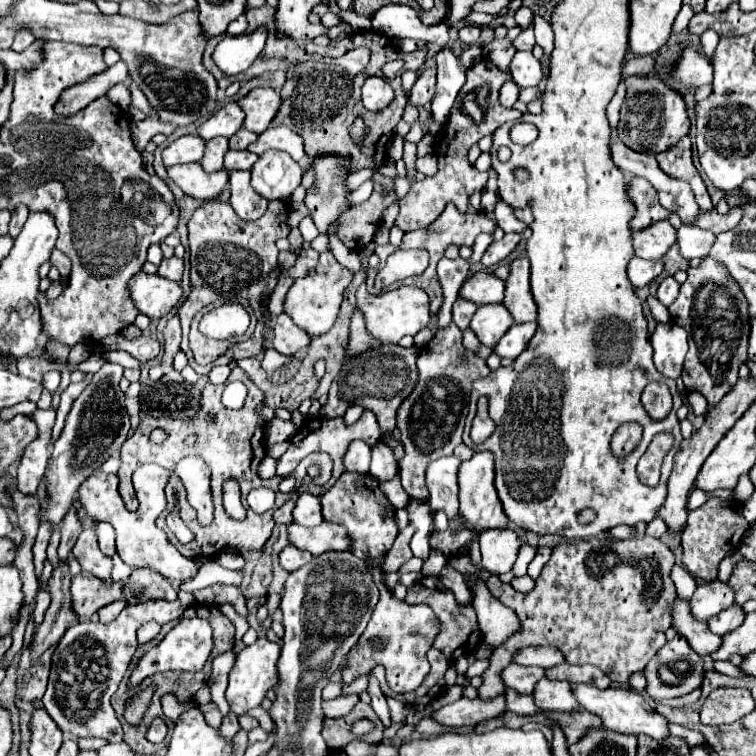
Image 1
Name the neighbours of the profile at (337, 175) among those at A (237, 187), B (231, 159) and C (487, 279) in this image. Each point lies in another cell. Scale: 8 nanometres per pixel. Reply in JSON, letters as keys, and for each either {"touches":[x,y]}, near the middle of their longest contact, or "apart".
{"A":"apart","B":"apart","C":"apart"}

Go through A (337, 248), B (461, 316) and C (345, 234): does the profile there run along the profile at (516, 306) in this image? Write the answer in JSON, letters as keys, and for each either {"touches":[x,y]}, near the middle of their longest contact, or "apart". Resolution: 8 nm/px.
{"A":"apart","B":"apart","C":"apart"}

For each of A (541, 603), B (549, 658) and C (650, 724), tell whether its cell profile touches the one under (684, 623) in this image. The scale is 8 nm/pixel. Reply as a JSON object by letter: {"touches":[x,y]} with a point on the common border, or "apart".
{"A":{"touches":[671,611]},"B":"apart","C":"apart"}

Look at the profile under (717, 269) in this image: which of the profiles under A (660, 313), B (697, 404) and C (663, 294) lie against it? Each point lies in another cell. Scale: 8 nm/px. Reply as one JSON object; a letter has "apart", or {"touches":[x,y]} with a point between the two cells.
{"A":{"touches":[669,313]},"B":{"touches":[702,395]},"C":{"touches":[677,295]}}

